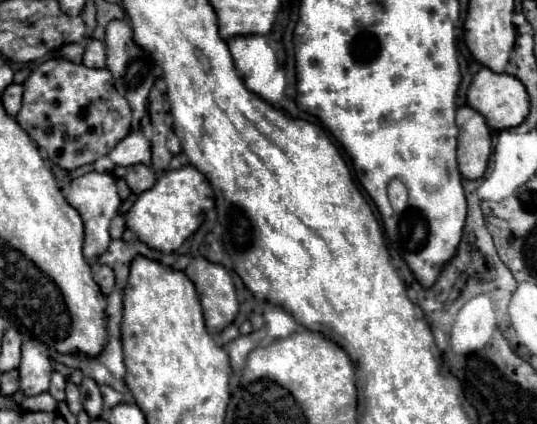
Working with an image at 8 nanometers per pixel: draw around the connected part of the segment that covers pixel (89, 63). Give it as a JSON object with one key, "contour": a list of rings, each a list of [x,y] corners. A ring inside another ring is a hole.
{"contour":[[[89,39],[83,53],[85,67],[105,67],[105,45],[97,39]]]}

